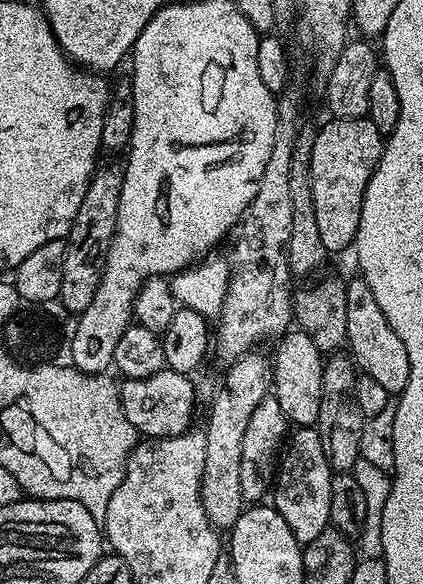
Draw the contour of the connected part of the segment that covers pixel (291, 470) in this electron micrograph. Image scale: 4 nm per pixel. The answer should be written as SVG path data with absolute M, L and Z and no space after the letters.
M299 426L294 431L290 433L285 444L287 453L282 453L277 464L277 479L273 484L273 506L279 511L281 518L289 522L300 545L306 546L330 525L333 469L323 439L319 437L318 427Z

